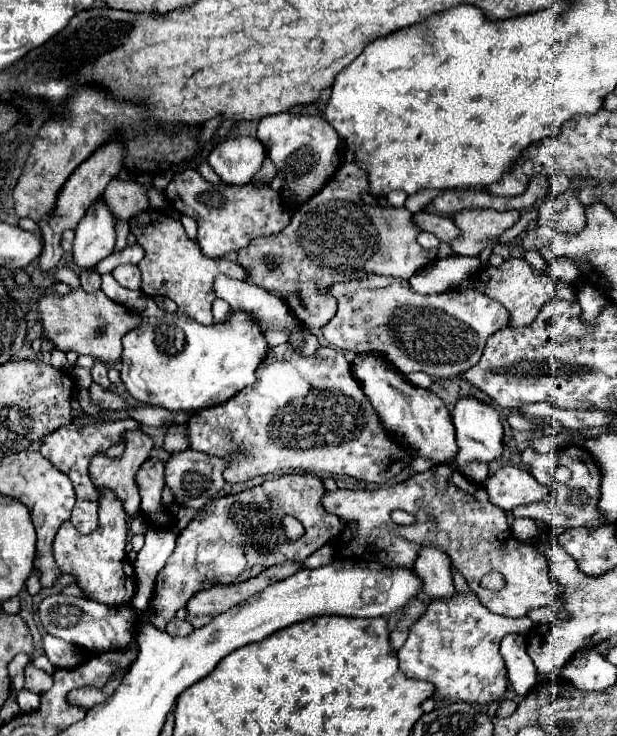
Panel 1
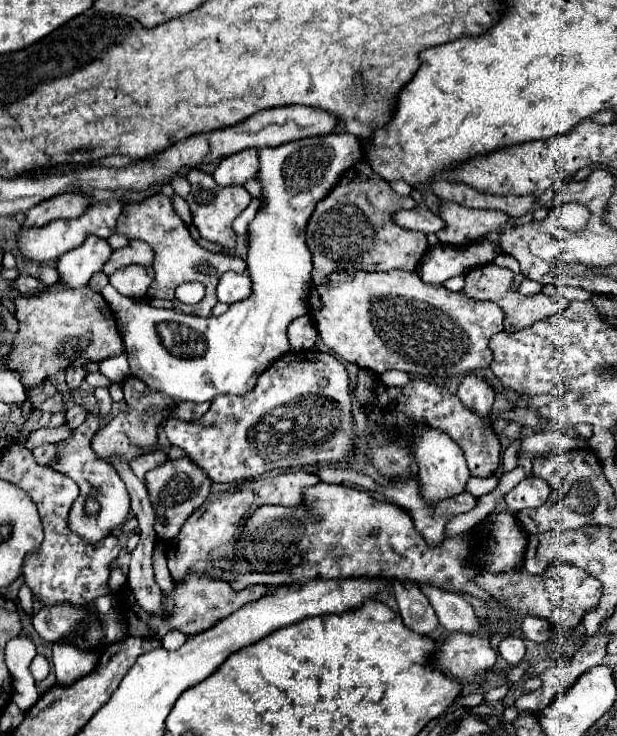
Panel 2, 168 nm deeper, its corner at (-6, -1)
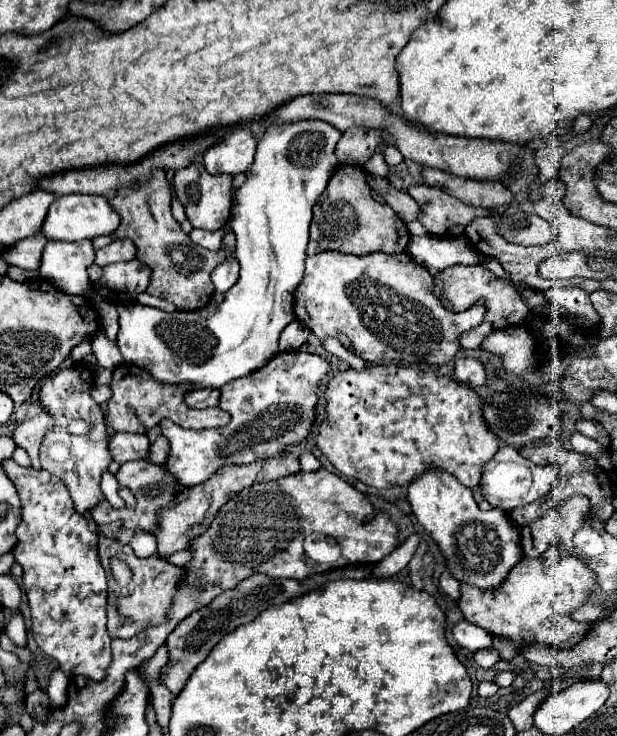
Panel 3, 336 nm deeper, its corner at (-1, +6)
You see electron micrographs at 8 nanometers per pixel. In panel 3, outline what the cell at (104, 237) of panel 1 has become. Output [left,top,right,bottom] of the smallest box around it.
[40,240,94,296]

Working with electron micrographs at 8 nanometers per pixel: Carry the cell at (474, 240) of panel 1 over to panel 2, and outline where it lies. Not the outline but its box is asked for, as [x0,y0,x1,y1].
[437,203,510,247]

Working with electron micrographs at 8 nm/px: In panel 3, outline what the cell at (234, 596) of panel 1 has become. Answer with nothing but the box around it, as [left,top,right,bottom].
[98,532,180,638]

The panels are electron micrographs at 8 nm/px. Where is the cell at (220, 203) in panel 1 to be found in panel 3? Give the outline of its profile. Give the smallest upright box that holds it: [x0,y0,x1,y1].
[172,162,232,230]

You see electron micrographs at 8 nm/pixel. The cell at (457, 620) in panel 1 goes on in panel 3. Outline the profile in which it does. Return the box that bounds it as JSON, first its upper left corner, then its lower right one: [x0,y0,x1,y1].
[474,648,502,668]

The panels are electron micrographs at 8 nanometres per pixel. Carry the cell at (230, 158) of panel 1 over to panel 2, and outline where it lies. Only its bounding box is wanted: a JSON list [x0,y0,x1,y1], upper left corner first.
[213,149,259,185]

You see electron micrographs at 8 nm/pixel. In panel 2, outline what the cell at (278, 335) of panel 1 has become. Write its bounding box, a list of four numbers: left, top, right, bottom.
[287,315,317,351]

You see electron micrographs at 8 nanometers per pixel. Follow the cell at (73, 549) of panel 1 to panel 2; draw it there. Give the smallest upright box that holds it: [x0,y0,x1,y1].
[51,415,129,545]

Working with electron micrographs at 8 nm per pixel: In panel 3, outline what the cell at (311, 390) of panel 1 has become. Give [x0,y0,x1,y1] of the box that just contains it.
[162,352,330,486]

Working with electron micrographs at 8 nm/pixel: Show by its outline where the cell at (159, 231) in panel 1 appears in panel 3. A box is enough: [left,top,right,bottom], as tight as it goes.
[108,172,226,310]

